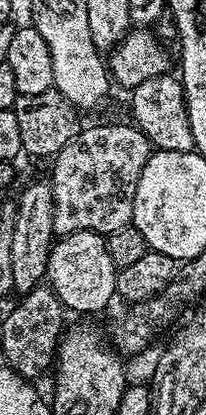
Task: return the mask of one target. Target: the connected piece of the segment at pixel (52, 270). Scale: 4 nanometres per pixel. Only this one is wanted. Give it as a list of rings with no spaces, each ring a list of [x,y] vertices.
[[[75,231],[61,235],[53,242],[46,283],[69,312],[100,311],[111,299],[117,298],[117,270],[114,261],[110,261],[110,249],[105,236],[96,231]]]

